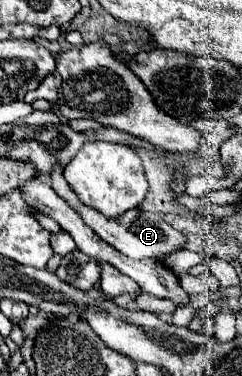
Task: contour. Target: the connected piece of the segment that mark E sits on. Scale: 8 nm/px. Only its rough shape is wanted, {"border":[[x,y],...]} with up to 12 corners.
{"border":[[62,167],[54,191],[84,223],[130,259],[162,261],[184,233],[140,207],[116,219],[78,203]]}

